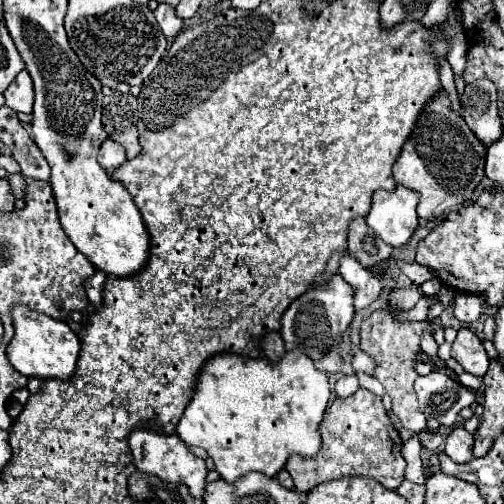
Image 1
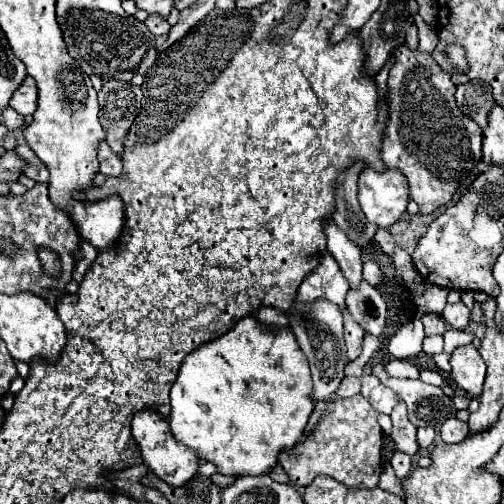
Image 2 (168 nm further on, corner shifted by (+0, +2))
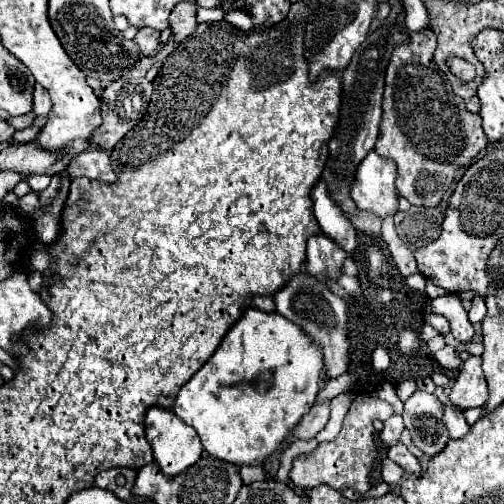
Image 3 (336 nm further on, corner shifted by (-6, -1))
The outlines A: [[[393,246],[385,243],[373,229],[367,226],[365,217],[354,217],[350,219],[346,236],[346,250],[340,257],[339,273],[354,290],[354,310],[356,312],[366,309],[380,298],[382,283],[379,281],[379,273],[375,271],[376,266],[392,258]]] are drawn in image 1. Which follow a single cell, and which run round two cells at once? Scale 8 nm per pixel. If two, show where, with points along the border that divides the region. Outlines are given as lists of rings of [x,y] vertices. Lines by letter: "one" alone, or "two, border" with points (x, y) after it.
A: two, border (345, 250), (365, 267), (374, 269)

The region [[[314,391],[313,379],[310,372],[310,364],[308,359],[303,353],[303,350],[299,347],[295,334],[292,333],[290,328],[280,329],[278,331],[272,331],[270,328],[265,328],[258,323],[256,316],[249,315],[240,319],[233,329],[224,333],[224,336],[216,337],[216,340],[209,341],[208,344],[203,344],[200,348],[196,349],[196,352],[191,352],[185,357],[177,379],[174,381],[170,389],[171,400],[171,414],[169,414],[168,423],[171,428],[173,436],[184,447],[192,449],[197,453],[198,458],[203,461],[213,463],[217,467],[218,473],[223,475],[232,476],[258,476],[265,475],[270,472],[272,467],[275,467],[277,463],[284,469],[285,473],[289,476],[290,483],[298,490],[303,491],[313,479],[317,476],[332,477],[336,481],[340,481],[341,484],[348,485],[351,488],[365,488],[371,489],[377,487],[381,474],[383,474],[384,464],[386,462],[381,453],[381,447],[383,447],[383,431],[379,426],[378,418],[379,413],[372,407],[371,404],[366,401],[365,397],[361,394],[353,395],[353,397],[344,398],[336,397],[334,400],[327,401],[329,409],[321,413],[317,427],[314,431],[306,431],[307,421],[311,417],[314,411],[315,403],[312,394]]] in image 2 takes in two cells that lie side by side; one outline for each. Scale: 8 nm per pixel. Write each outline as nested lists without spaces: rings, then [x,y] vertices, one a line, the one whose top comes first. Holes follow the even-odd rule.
[[[249,315],[224,336],[203,344],[185,357],[170,389],[168,423],[177,442],[195,451],[201,460],[213,463],[218,473],[265,475],[277,465],[282,449],[294,447],[304,437],[307,421],[316,405],[313,391],[310,364],[292,330],[272,331],[261,326],[256,316]]]
[[[361,394],[349,398],[336,397],[334,400],[328,400],[326,404],[329,405],[329,409],[321,413],[315,430],[304,432],[304,437],[294,447],[282,449],[279,454],[278,463],[289,476],[290,483],[303,491],[315,477],[328,476],[351,488],[377,487],[386,464],[381,453],[384,434],[377,423],[378,411]]]

